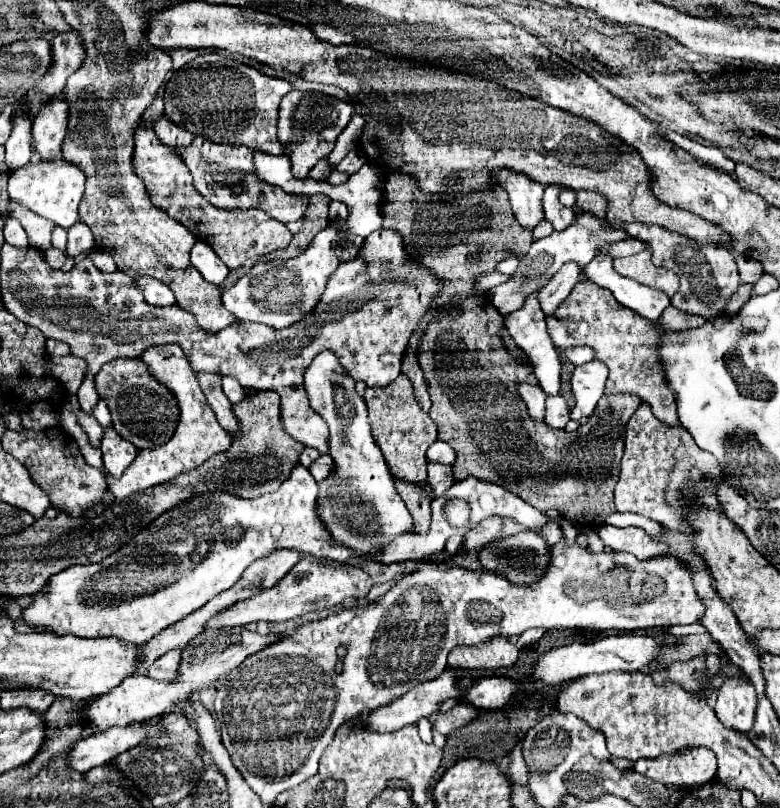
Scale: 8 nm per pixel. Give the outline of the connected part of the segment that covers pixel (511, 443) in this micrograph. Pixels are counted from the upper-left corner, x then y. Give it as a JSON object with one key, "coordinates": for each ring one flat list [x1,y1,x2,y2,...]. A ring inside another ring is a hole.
{"coordinates":[[468,296,456,304,442,306,428,324,428,328,422,332,416,350,428,386,428,394,432,398,432,408,428,414,438,426,438,440,448,442,456,452,456,460,452,464,454,480,464,480,466,476,472,474,480,480,496,482,498,486,518,494,524,502,528,502,534,508,538,508,538,496,568,496,568,506,566,508,560,506,558,510,562,516,570,520,578,520,570,496,576,496,576,502,614,502,612,490,614,484,618,482,618,466,624,452,624,430,630,416,640,406,638,396,632,394,602,396,594,414,574,434,554,430,544,422,532,422,524,402,518,396,516,382,538,384,538,380,530,370,526,354,514,344,514,340,506,332,502,318,498,316,488,298],[570,466,600,466,602,470,572,472]]}

